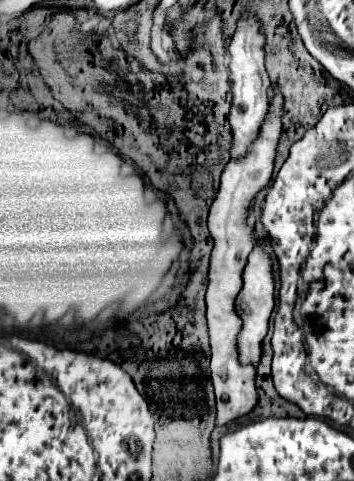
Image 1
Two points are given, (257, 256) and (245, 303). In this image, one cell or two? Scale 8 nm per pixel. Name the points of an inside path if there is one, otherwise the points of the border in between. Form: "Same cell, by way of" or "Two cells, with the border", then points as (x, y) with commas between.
Same cell, by way of (260, 281)

